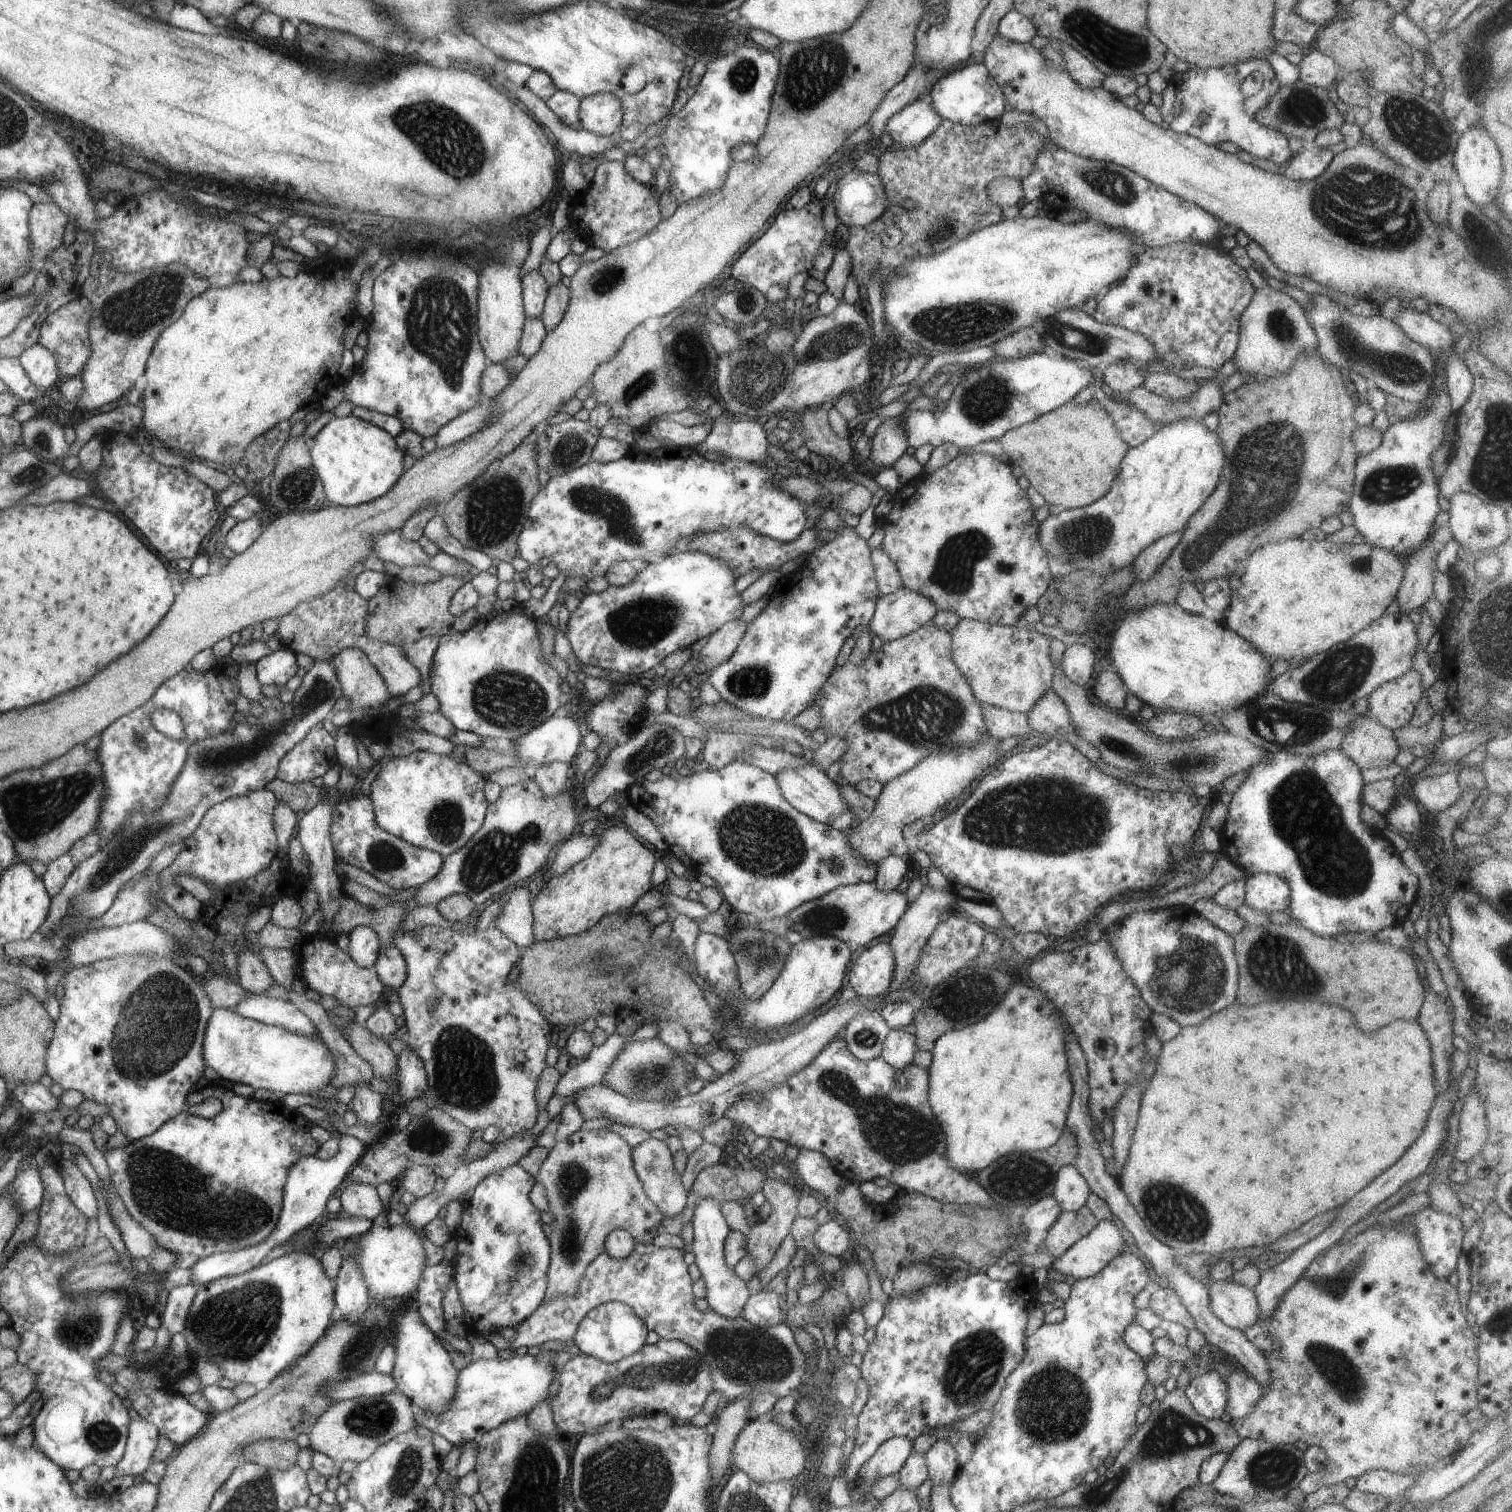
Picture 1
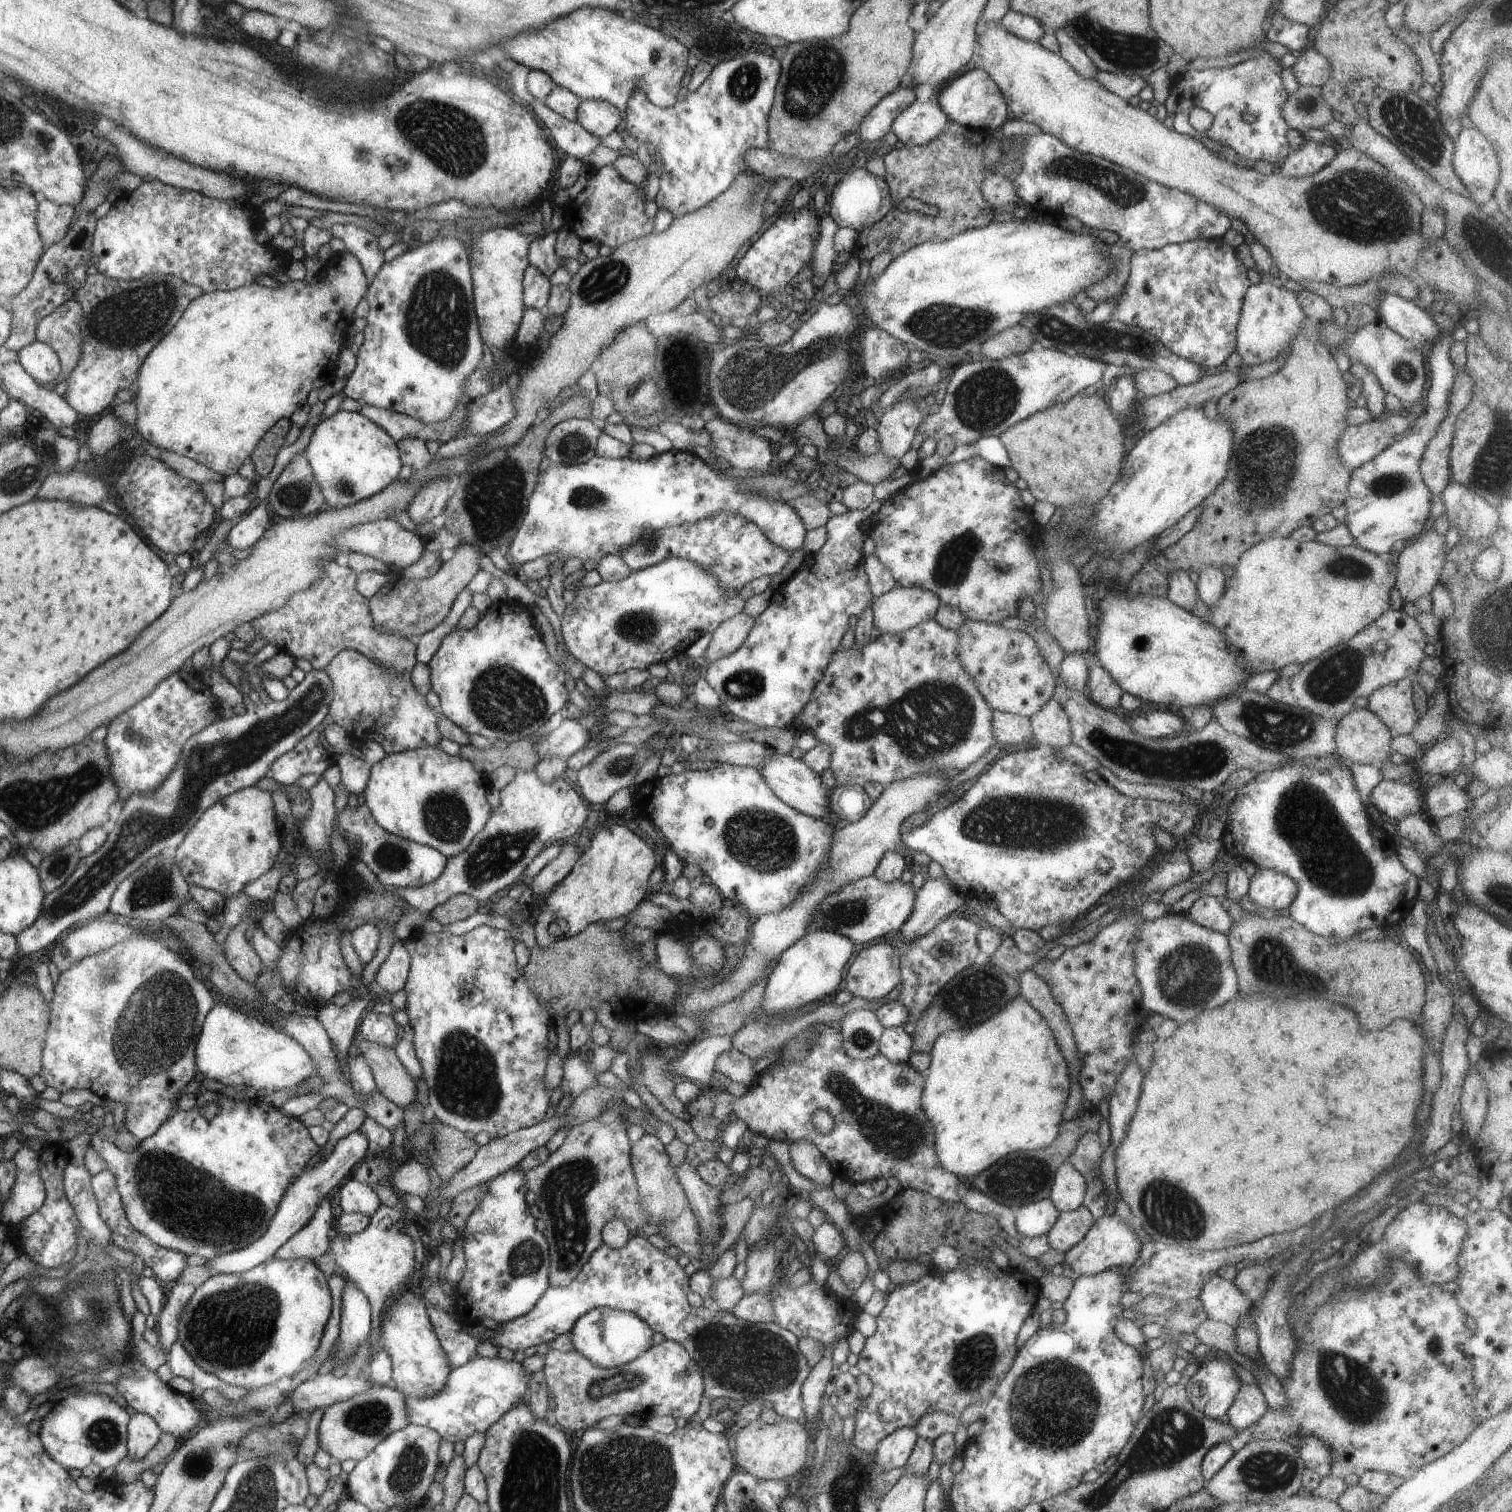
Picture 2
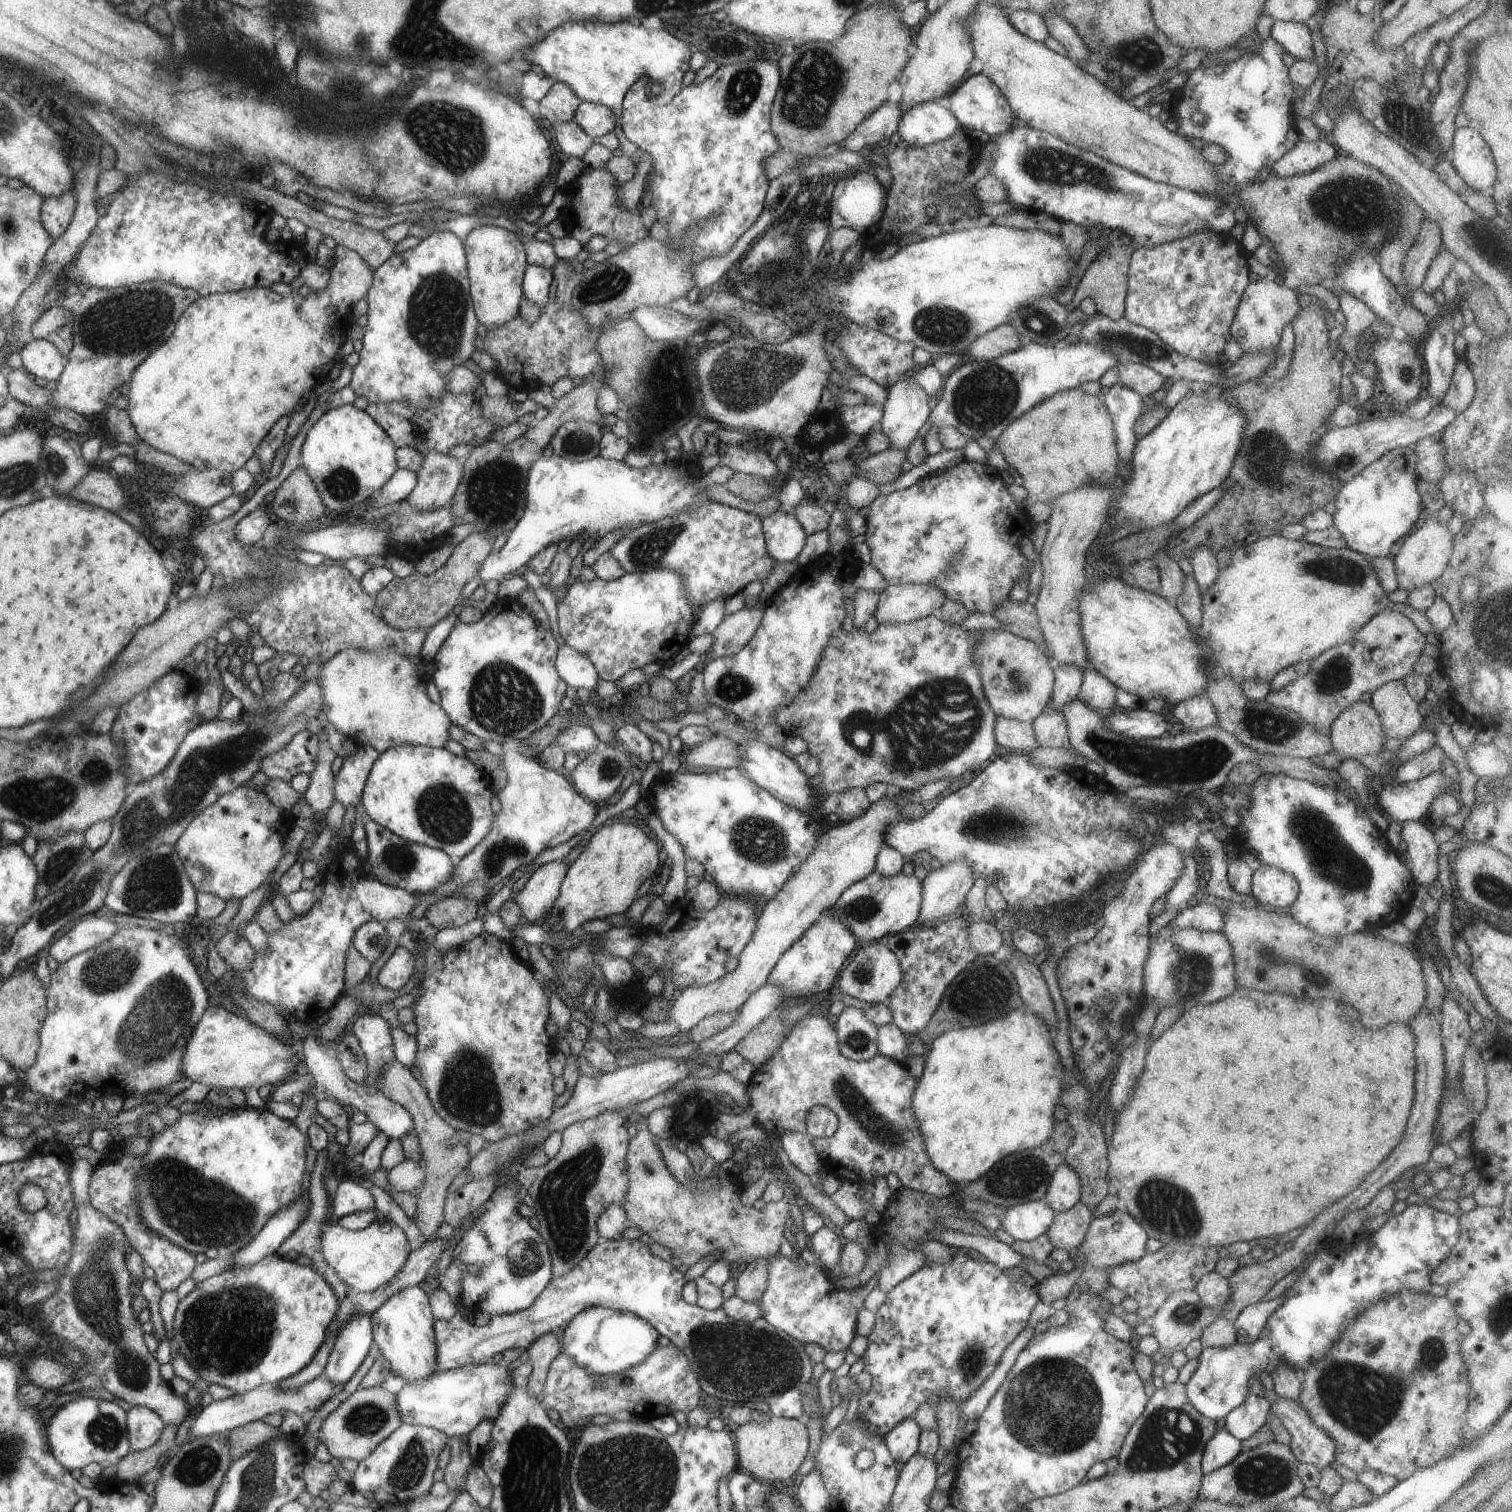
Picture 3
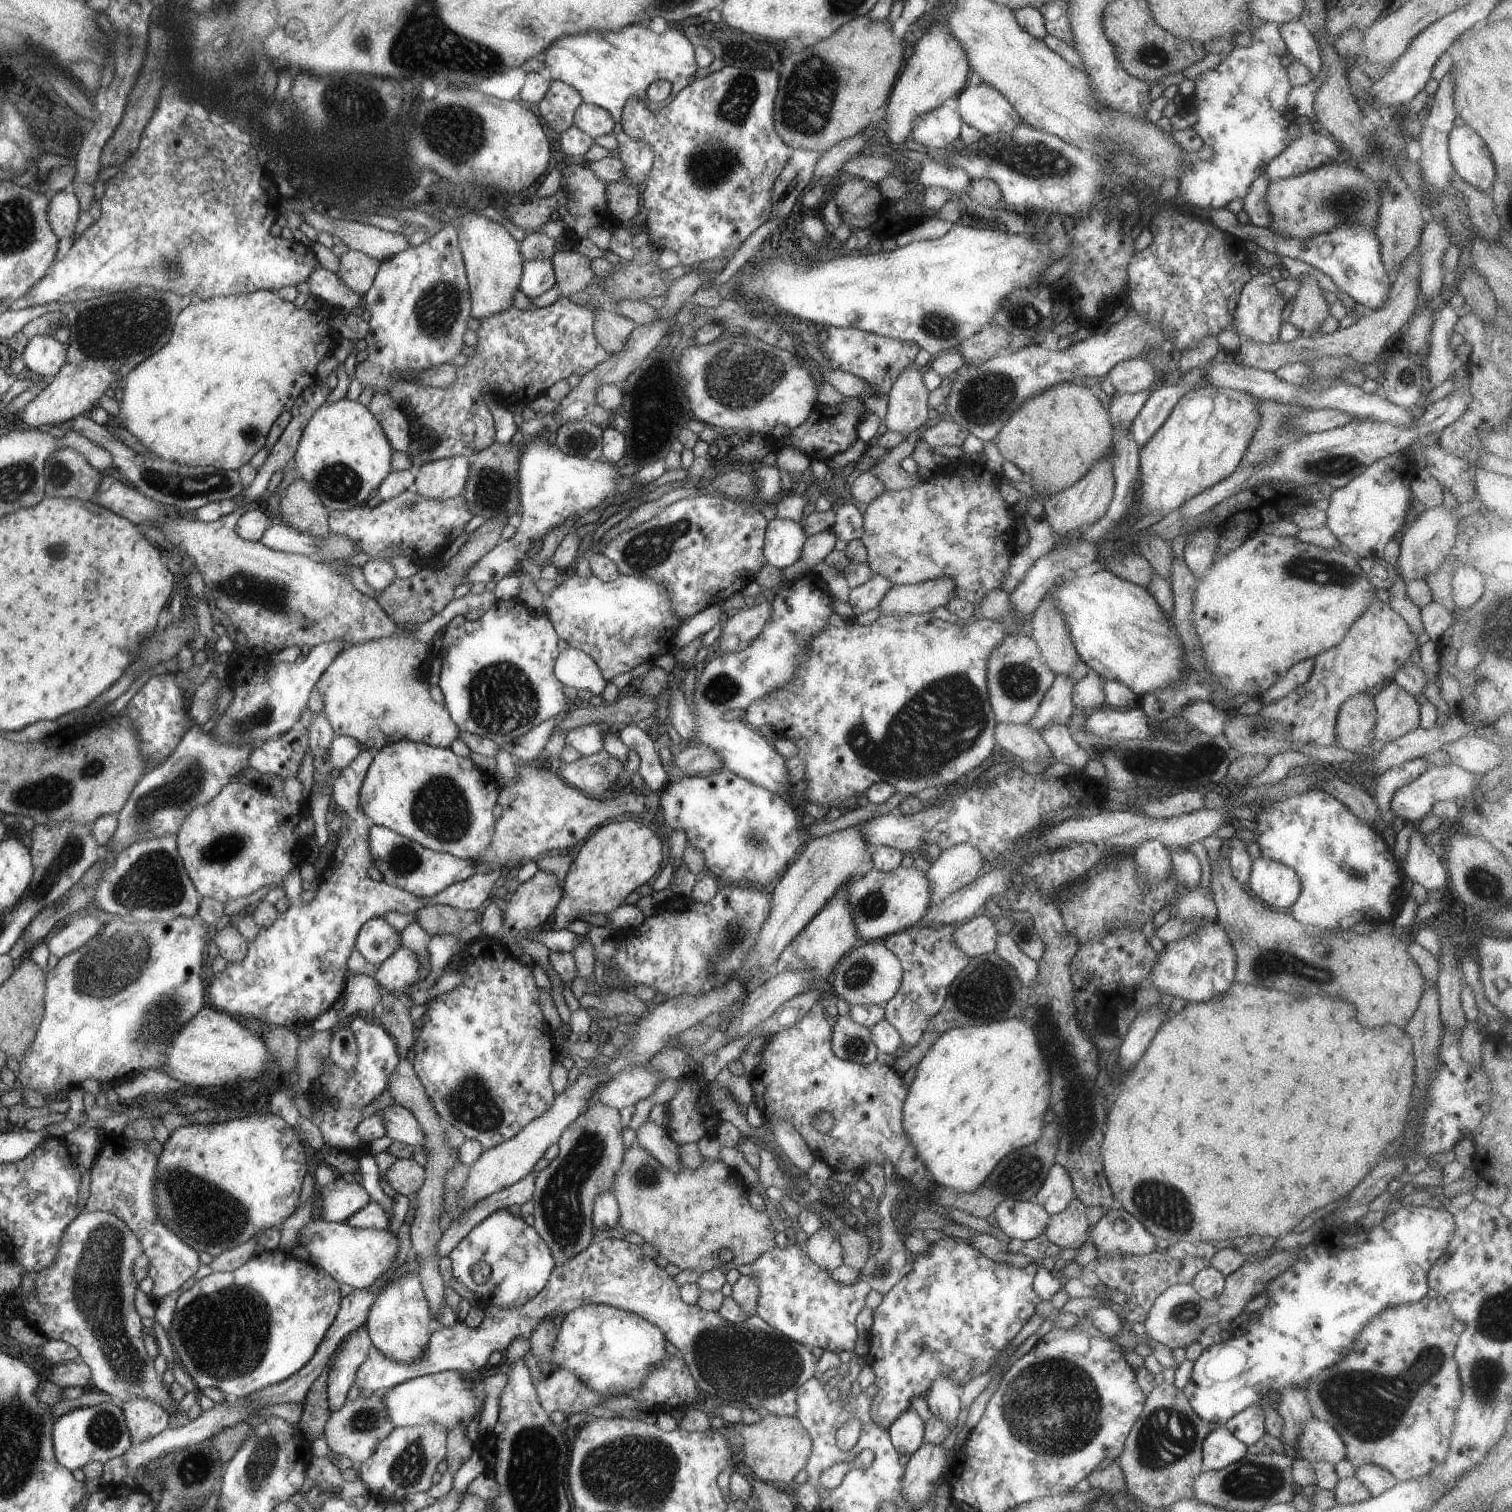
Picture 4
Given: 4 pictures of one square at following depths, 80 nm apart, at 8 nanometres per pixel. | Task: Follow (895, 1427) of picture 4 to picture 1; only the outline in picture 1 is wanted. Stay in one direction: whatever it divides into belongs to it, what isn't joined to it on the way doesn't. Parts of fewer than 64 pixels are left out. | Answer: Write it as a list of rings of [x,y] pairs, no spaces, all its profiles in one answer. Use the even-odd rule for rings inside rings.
[[[906,1437],[887,1440],[858,1470],[857,1477],[848,1484],[848,1490],[860,1490],[865,1497],[872,1497],[874,1480],[896,1474],[904,1466],[906,1459],[913,1453],[913,1442]]]

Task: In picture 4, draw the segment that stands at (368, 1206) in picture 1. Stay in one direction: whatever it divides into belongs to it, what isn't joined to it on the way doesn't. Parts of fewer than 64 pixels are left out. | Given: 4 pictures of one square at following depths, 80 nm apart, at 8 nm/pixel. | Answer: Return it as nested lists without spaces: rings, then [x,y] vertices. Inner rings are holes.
[[[339,1177],[326,1186],[320,1185],[320,1191],[316,1194],[319,1199],[316,1206],[322,1210],[318,1218],[332,1223],[350,1220],[372,1202],[368,1190],[361,1183],[344,1182]]]

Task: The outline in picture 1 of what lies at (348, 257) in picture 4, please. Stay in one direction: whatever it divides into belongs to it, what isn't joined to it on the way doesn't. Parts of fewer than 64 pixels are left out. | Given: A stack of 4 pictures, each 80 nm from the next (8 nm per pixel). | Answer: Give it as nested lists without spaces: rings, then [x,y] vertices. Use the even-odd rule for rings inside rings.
[[[353,260],[334,262],[334,264],[320,264],[312,268],[303,268],[293,277],[283,277],[282,275],[274,278],[263,277],[257,282],[241,282],[232,283],[226,287],[212,287],[208,291],[204,291],[201,295],[195,296],[182,311],[180,318],[169,324],[164,331],[161,332],[160,338],[156,342],[149,358],[149,366],[147,367],[147,377],[150,382],[145,385],[143,398],[140,406],[143,410],[143,421],[141,433],[149,440],[150,438],[158,438],[160,442],[164,442],[168,449],[182,451],[188,459],[202,460],[206,463],[231,471],[232,468],[245,455],[246,447],[253,442],[257,436],[264,435],[270,428],[288,420],[296,410],[300,410],[302,406],[306,406],[310,400],[318,403],[318,398],[324,394],[324,390],[328,390],[328,386],[333,386],[338,376],[338,366],[342,360],[342,352],[344,352],[344,330],[346,326],[351,324],[355,319],[359,318],[354,304],[354,290],[356,286],[350,282],[350,271]]]

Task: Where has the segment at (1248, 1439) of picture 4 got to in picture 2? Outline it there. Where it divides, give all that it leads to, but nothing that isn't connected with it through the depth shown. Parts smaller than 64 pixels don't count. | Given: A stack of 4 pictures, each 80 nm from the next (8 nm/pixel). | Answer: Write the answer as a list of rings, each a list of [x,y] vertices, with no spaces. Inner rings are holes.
[[[1249,1378],[1242,1383],[1242,1390],[1238,1392],[1232,1408],[1228,1410],[1230,1426],[1235,1434],[1240,1434],[1252,1424],[1262,1420],[1262,1416],[1268,1410],[1268,1404],[1260,1388]]]

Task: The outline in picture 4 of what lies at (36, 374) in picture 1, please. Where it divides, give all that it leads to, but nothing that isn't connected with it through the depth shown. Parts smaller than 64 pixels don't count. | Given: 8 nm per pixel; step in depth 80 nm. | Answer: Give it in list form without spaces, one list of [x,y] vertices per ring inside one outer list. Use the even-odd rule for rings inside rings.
[[[35,335],[22,352],[21,359],[34,374],[52,380],[68,359],[68,346],[56,337]]]

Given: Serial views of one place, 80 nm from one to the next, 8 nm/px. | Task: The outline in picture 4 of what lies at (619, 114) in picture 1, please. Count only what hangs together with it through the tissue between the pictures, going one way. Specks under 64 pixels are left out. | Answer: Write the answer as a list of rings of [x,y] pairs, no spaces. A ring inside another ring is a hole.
[[[583,103],[577,109],[573,119],[573,125],[580,128],[592,139],[607,135],[615,130],[612,114],[606,109],[591,103]]]

